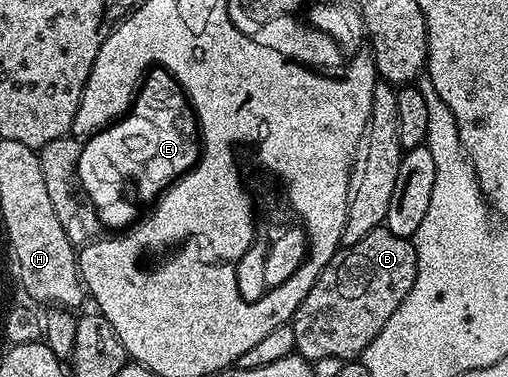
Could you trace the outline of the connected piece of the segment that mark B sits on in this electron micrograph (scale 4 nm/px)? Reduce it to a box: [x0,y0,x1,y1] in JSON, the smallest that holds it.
[294,225,418,361]

